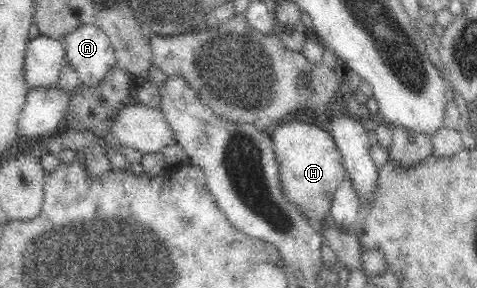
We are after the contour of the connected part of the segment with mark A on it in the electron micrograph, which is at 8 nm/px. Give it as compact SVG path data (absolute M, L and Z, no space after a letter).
M82 24L63 41L65 58L77 72L78 85L95 88L117 66L110 39L95 25Z

